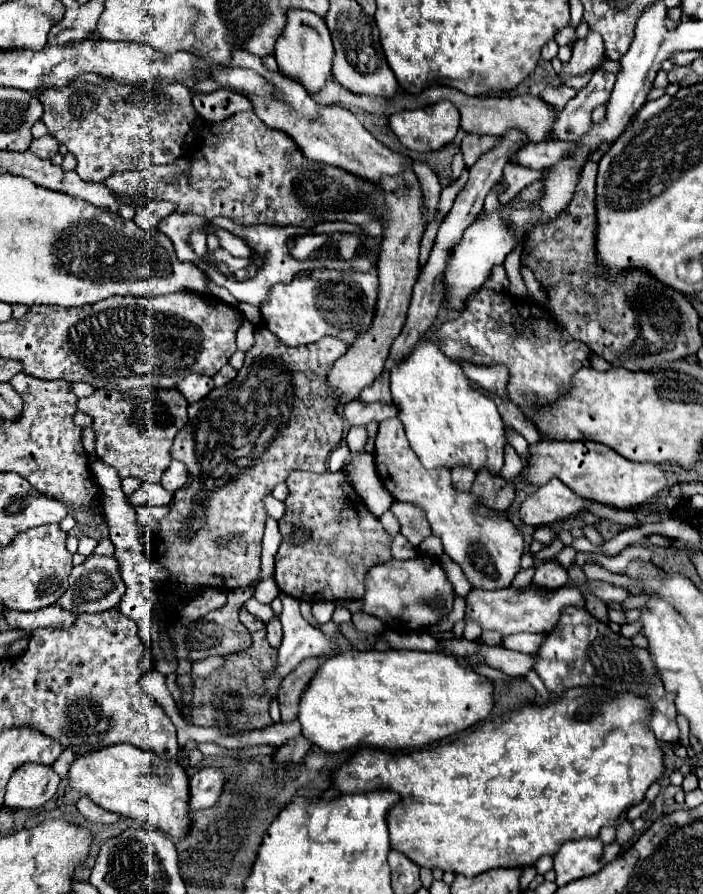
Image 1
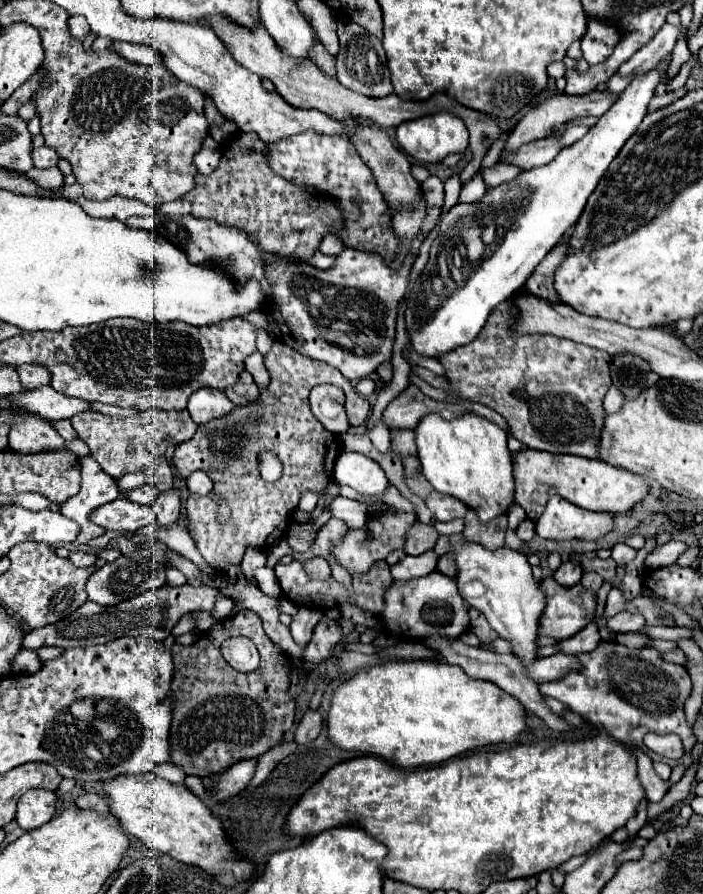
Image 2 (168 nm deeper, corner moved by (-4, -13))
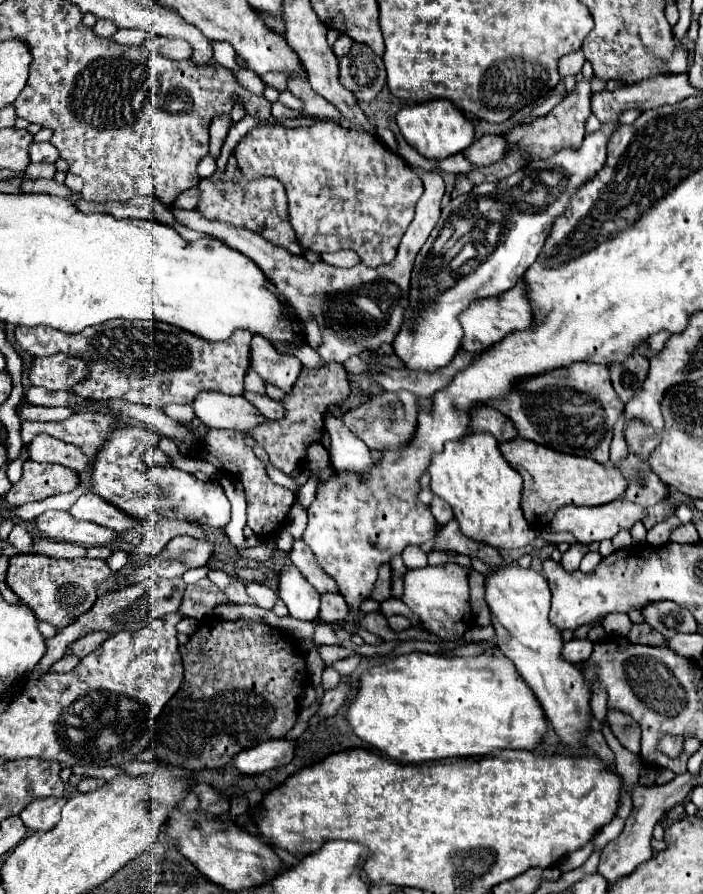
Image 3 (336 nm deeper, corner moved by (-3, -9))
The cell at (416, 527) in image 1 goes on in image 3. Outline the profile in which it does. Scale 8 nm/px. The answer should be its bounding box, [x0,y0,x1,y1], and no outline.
[402,547,428,569]

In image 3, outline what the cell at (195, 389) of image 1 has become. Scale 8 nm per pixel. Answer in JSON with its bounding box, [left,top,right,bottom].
[192,391,266,433]

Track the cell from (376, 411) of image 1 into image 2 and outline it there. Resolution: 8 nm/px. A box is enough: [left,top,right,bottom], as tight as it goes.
[381,385,465,429]

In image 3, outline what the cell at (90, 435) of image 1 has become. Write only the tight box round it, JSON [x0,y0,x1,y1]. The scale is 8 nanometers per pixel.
[30,433,90,475]

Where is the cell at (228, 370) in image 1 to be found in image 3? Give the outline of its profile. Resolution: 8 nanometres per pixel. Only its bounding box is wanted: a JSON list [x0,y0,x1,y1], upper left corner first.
[244,393,286,419]

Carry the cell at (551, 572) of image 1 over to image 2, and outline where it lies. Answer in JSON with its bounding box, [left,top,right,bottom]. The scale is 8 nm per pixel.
[553,561,581,587]

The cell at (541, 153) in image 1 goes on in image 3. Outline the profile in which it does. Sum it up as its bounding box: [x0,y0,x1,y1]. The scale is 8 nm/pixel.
[438,153,474,175]

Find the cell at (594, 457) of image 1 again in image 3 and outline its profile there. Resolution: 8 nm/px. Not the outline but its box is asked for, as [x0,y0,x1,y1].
[500,437,626,529]

